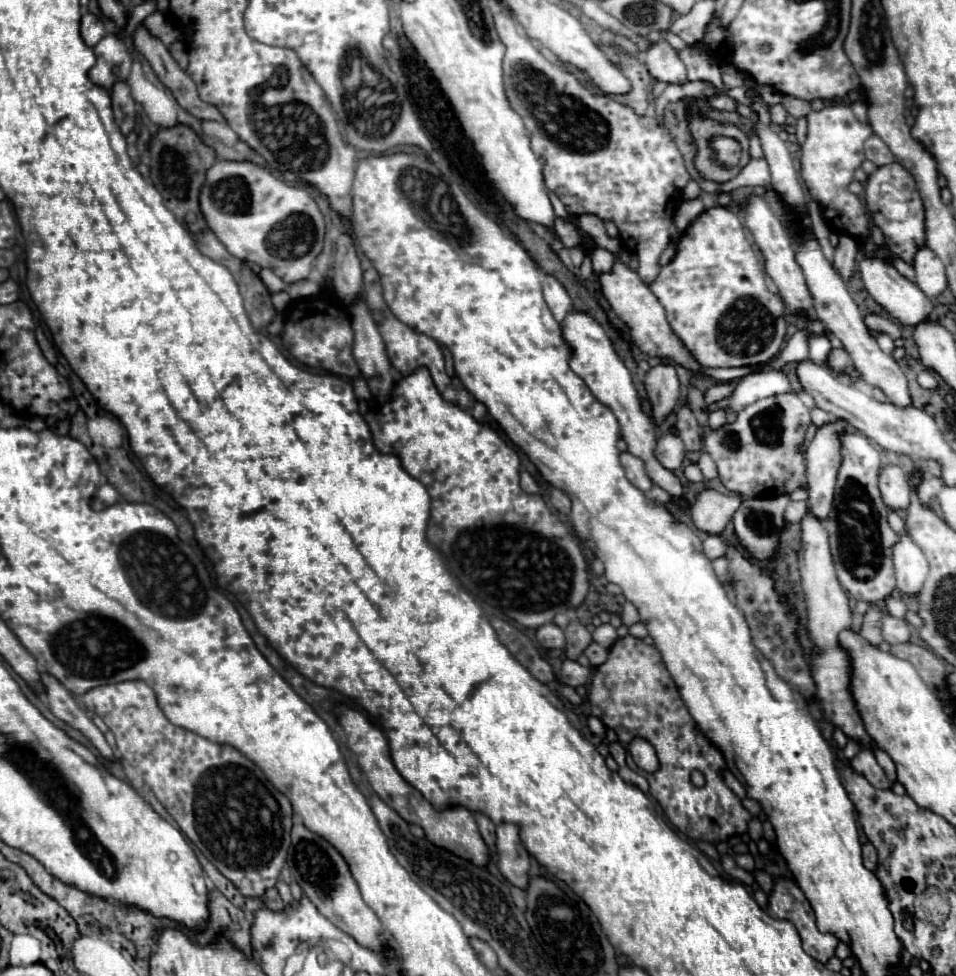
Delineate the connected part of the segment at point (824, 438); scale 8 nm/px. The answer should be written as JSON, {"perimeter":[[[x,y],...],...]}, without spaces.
{"perimeter":[[[834,421],[816,431],[808,451],[806,451],[806,467],[808,467],[808,509],[820,521],[826,521],[830,513],[830,505],[834,499],[836,475],[842,463],[838,433],[848,425],[844,421]]]}

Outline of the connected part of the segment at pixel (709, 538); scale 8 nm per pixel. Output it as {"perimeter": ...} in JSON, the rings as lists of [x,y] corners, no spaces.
{"perimeter":[[[706,535],[704,537],[704,553],[708,559],[716,559],[722,557],[726,553],[726,545],[724,539],[720,535]]]}

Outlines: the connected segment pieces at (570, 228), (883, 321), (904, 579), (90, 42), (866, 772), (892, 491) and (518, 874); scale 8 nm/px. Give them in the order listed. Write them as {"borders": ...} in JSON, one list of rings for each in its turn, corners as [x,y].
{"borders":[[[[556,219],[556,225],[554,225],[554,231],[556,231],[556,237],[558,241],[564,245],[564,247],[574,247],[578,245],[582,239],[578,237],[576,233],[576,227],[572,223],[564,223],[560,219]]],[[[878,317],[878,323],[876,323],[876,329],[888,333],[892,339],[898,339],[900,337],[900,325],[892,319],[886,319],[886,317]]],[[[908,533],[898,535],[898,543],[892,549],[898,589],[906,593],[918,593],[928,575],[928,561]]],[[[86,13],[84,17],[82,17],[82,39],[84,39],[84,43],[88,45],[88,47],[94,47],[102,37],[104,37],[104,23],[98,19],[98,17],[94,17],[92,13]]],[[[862,747],[860,753],[850,761],[852,769],[860,775],[864,775],[874,787],[878,789],[888,789],[890,787],[890,781],[886,779],[882,767],[876,763],[876,757],[872,755],[872,751],[868,747]]],[[[886,465],[880,471],[880,493],[890,509],[908,509],[912,489],[908,483],[908,475],[902,467]]],[[[500,823],[496,827],[496,855],[498,869],[516,887],[528,887],[530,855],[518,835],[518,827],[510,823]]]]}

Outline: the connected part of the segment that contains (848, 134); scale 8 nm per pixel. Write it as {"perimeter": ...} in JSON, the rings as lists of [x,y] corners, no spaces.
{"perimeter":[[[828,101],[824,109],[820,111],[810,111],[808,113],[808,137],[804,141],[804,145],[800,147],[800,155],[802,155],[802,179],[808,187],[808,193],[812,199],[816,199],[824,211],[824,219],[828,223],[828,227],[834,231],[834,233],[850,233],[850,235],[856,235],[856,237],[866,237],[868,235],[868,213],[866,213],[866,207],[862,205],[862,201],[852,195],[848,191],[848,185],[852,183],[854,179],[854,171],[860,167],[860,163],[864,161],[864,141],[872,135],[872,127],[870,123],[860,123],[856,119],[856,115],[852,113],[850,105],[844,103],[844,101]]]}

